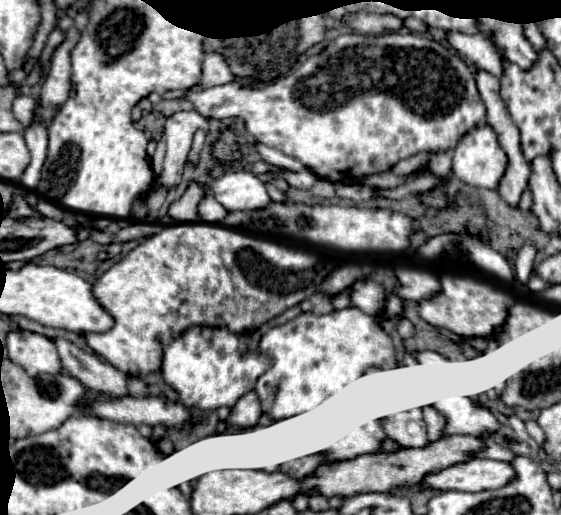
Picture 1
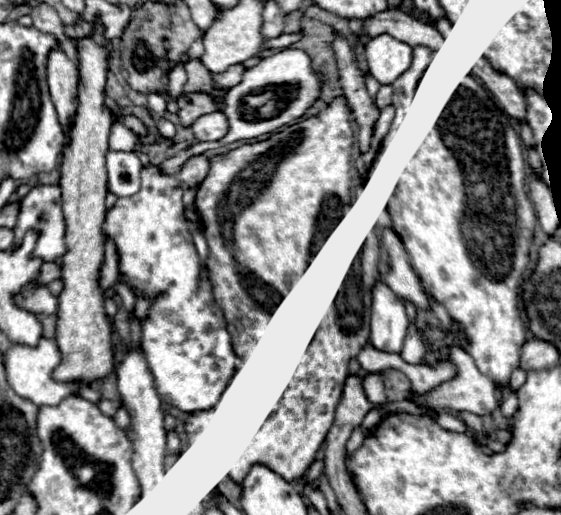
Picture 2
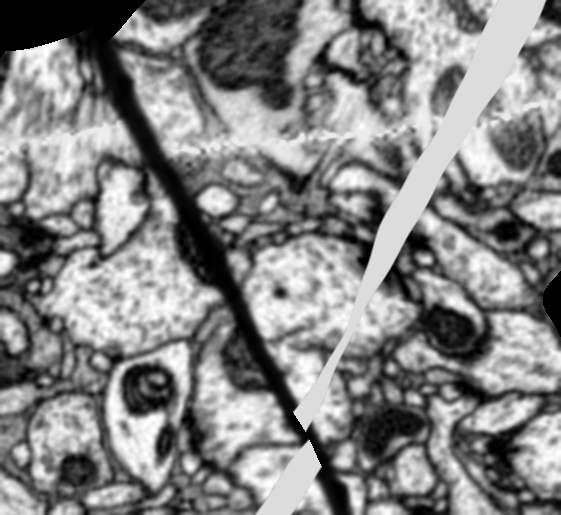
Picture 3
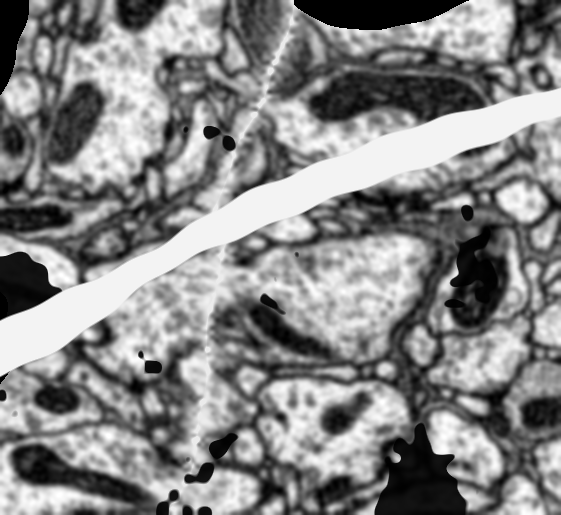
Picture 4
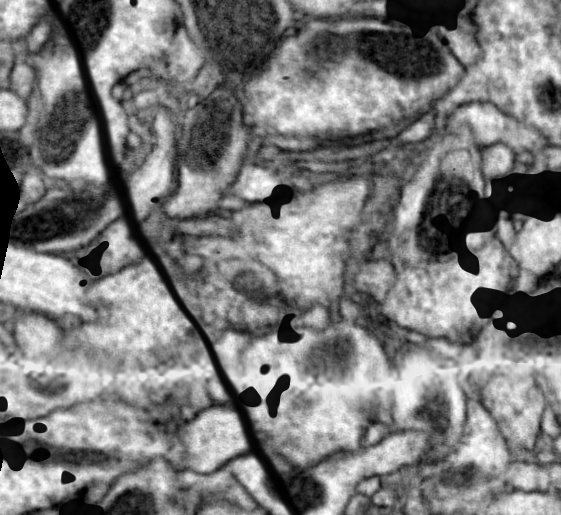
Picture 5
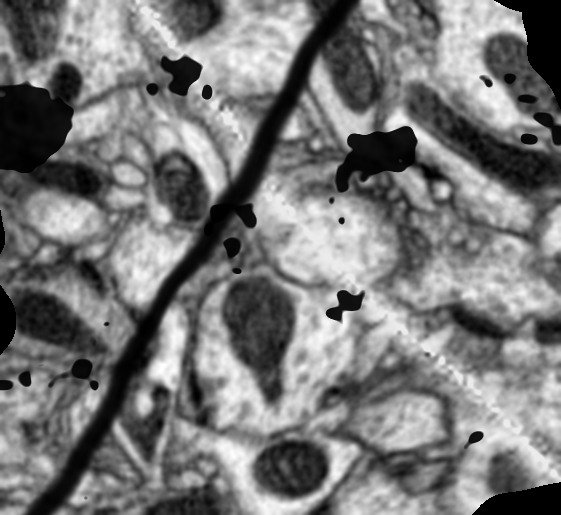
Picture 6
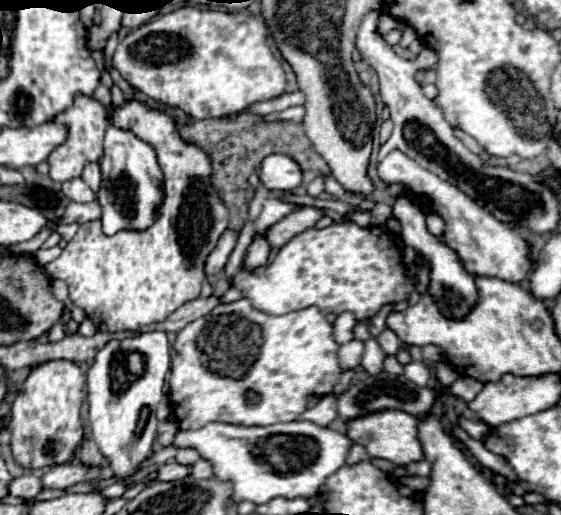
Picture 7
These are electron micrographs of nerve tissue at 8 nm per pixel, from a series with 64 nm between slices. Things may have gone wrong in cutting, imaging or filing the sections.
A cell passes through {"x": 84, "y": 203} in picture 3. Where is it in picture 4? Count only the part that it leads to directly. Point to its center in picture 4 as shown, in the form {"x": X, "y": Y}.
{"x": 541, "y": 235}

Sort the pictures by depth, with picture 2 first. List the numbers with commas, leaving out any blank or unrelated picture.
2, 1, 4, 5, 6, 7, 3

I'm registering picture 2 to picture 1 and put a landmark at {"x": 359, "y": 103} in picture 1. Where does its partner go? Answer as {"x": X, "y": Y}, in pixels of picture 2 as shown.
{"x": 462, "y": 197}

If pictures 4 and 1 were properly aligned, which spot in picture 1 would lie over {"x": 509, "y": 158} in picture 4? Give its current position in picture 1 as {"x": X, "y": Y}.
{"x": 472, "y": 112}

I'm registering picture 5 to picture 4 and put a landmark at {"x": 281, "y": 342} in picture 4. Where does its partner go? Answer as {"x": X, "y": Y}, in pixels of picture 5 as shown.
{"x": 258, "y": 303}

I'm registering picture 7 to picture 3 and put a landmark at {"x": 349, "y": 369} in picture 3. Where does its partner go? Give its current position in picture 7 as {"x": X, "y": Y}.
{"x": 347, "y": 332}

